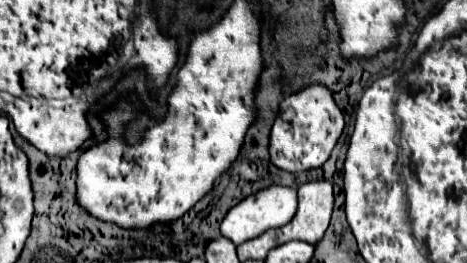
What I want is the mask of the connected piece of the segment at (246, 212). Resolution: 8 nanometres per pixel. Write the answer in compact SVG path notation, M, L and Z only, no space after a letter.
M269 186L261 192L247 196L237 206L233 206L221 222L221 234L237 246L251 238L261 236L269 228L285 226L289 220L293 220L295 212L297 212L297 192L293 188L285 188L285 186Z

